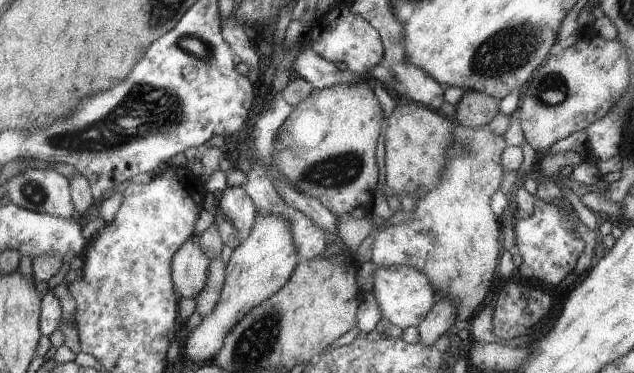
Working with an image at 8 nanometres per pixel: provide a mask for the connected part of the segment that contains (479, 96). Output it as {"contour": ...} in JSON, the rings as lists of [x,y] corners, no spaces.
{"contour":[[[465,91],[454,118],[465,127],[484,129],[498,112],[499,101],[493,96],[482,91]]]}

